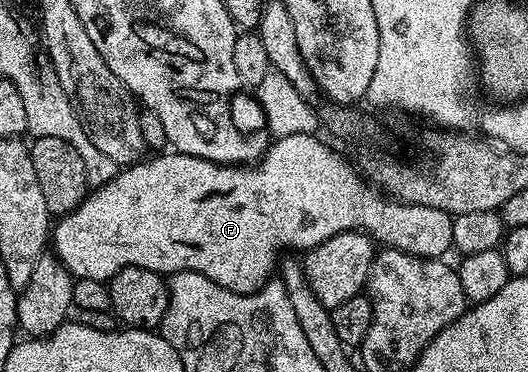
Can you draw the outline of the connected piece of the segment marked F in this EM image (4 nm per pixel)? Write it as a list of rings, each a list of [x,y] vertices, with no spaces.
[[[297,134],[286,138],[278,138],[261,155],[256,164],[222,164],[176,152],[161,152],[156,156],[149,156],[153,158],[146,157],[144,160],[134,162],[133,165],[126,165],[107,184],[96,187],[92,192],[89,192],[85,199],[78,204],[77,210],[73,210],[69,214],[62,214],[56,219],[51,230],[52,253],[58,262],[62,262],[69,269],[69,273],[73,275],[74,279],[86,278],[87,280],[99,280],[108,283],[109,279],[115,276],[115,272],[119,272],[128,266],[154,270],[155,273],[162,276],[177,274],[181,270],[190,270],[196,274],[207,276],[207,280],[211,280],[236,294],[255,294],[266,282],[270,281],[278,269],[279,259],[282,257],[281,249],[284,246],[289,249],[289,252],[293,252],[293,249],[308,252],[311,248],[323,244],[323,240],[348,230],[368,232],[378,243],[384,244],[386,247],[401,250],[405,254],[417,254],[421,258],[441,258],[445,256],[445,253],[450,253],[450,239],[448,237],[437,238],[438,211],[431,209],[429,206],[410,206],[403,202],[390,200],[384,193],[374,189],[362,177],[359,170],[359,175],[357,175],[356,168],[348,166],[343,155],[336,154],[331,147],[324,146],[317,138],[319,137],[313,134]]]

